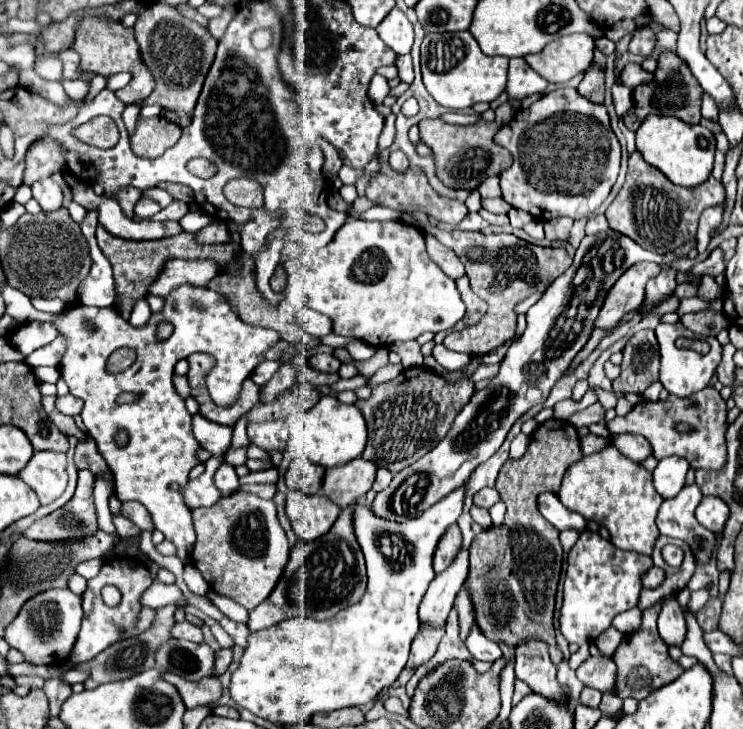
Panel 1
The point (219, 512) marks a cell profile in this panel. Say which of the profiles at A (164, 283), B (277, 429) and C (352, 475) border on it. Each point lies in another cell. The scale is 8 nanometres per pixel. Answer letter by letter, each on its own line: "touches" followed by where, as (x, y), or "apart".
A: apart
B: apart
C: apart

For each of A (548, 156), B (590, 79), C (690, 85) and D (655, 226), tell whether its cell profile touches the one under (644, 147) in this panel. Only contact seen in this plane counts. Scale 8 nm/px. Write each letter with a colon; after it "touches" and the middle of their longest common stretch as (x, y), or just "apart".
A: apart
B: apart
C: touches (666, 115)
D: touches (665, 174)

